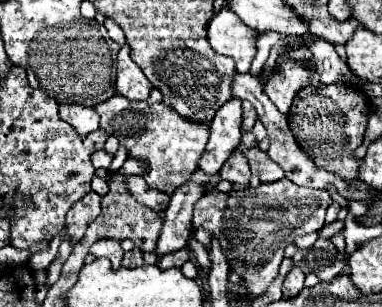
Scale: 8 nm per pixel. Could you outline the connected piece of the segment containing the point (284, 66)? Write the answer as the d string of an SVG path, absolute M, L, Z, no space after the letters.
M301 47L297 51L291 51L291 55L287 55L289 59L279 61L279 69L271 75L271 79L265 85L265 95L273 101L273 105L281 111L281 113L289 113L289 107L295 99L295 95L307 87L319 87L319 73L315 71L313 63L311 63L311 51Z

